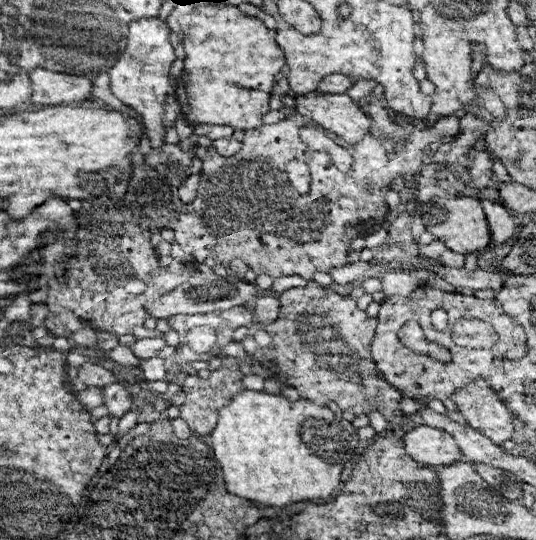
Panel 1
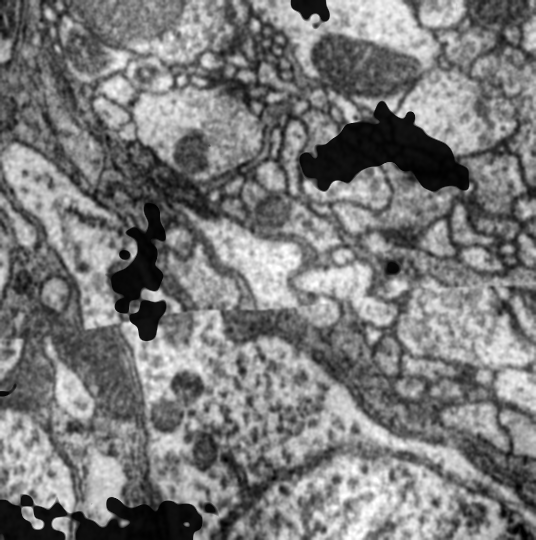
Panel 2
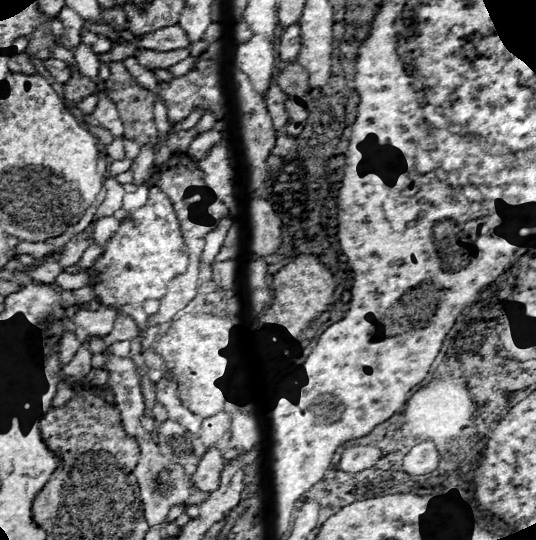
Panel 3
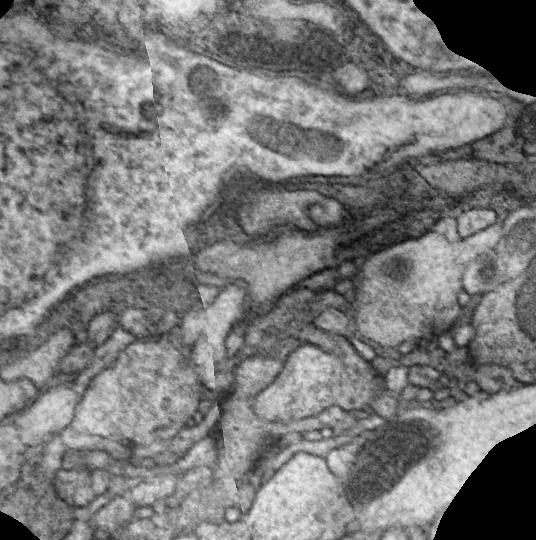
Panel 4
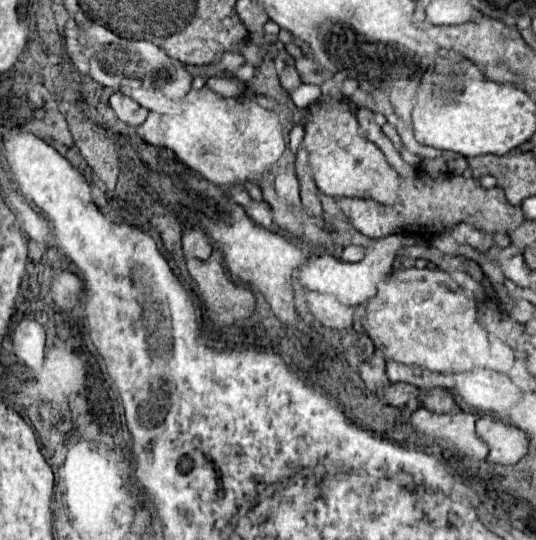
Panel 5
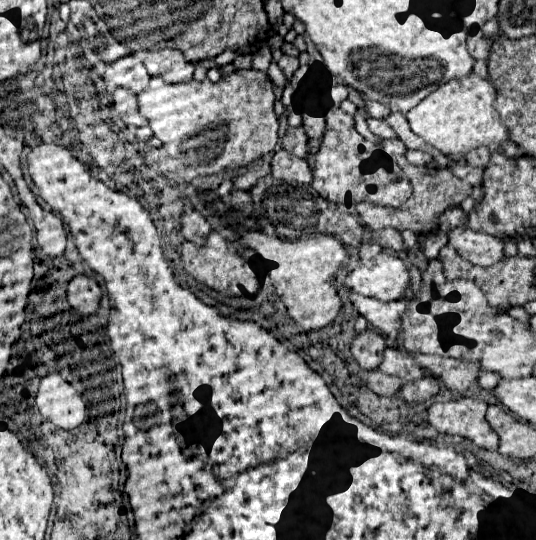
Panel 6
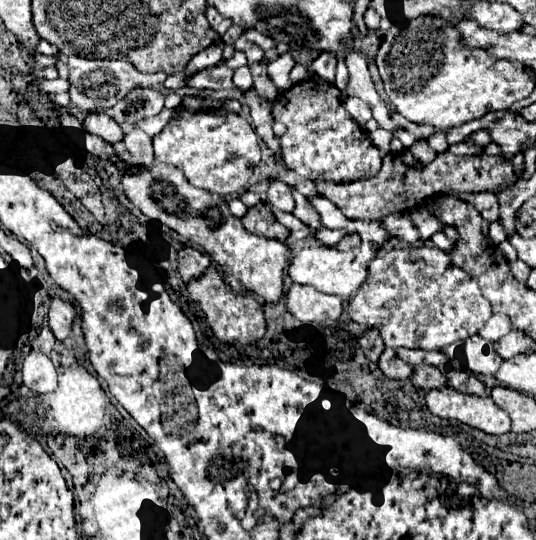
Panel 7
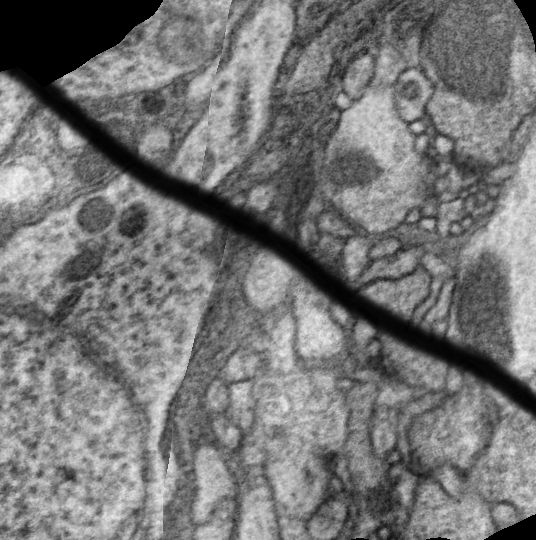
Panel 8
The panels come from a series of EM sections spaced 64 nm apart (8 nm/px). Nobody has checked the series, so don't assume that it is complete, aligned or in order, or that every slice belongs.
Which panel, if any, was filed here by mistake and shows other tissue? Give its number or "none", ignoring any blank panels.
1

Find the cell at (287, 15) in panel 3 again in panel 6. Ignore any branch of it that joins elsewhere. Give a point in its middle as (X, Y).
(519, 441)

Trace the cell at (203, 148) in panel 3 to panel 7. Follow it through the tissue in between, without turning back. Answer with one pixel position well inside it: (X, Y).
(425, 220)

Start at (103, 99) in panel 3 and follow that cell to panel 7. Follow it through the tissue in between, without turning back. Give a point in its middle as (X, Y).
(467, 149)

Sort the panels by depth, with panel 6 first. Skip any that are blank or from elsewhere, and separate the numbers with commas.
6, 8, 2, 4, 5, 7, 3

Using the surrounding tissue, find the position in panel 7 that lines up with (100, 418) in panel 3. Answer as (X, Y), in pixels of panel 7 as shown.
(186, 46)

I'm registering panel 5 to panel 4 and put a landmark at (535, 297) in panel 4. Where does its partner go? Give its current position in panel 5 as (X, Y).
(161, 19)

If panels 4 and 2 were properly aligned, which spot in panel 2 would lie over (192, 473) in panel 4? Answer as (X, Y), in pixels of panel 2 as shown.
(454, 240)

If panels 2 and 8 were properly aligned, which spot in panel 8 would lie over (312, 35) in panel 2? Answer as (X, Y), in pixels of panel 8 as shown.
(500, 238)

